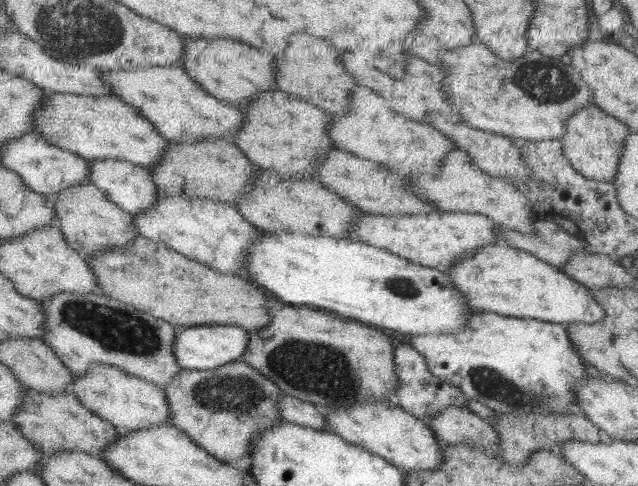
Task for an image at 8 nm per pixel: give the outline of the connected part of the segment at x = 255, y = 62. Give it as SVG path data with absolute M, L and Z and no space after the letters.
M183 38L183 70L189 75L207 94L214 98L233 104L237 108L245 107L253 101L255 95L267 91L275 91L276 75L273 58L269 64L269 56L257 52L255 48L249 48L245 44L237 44L235 40L227 38L213 38L213 40L201 40Z

